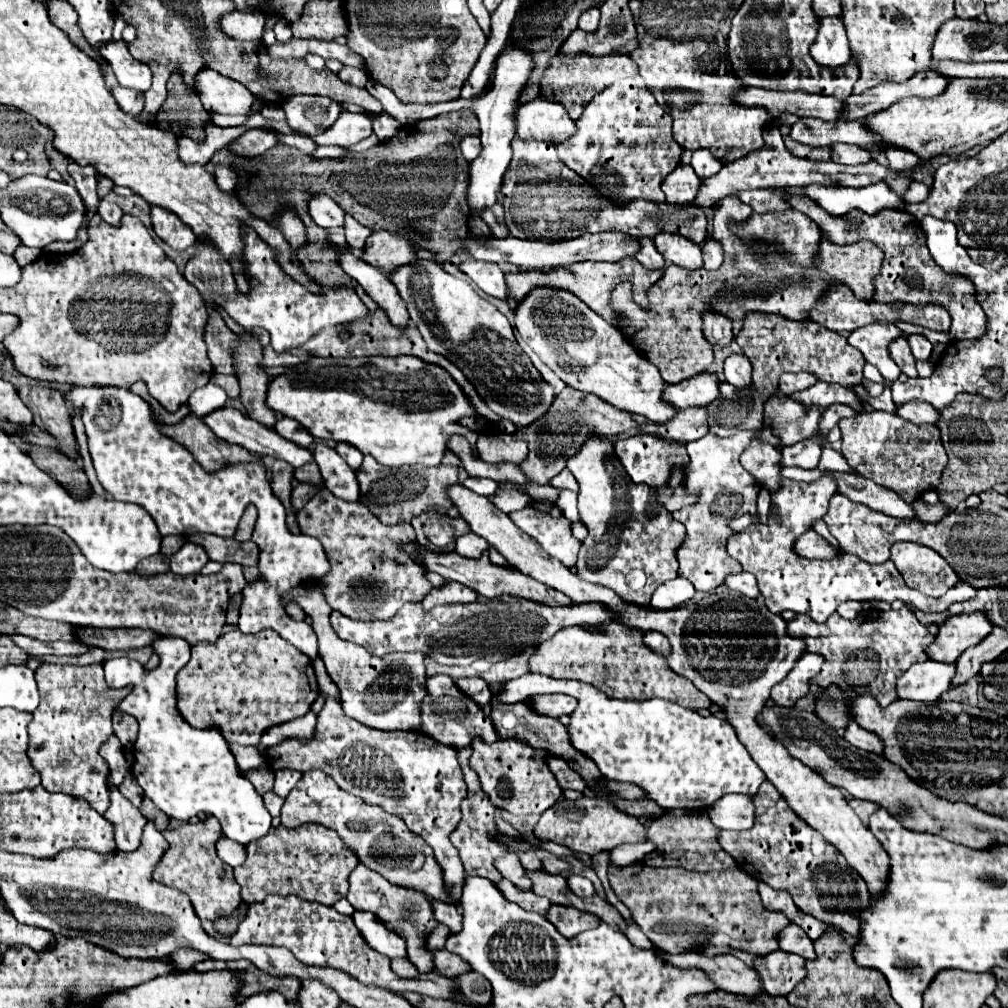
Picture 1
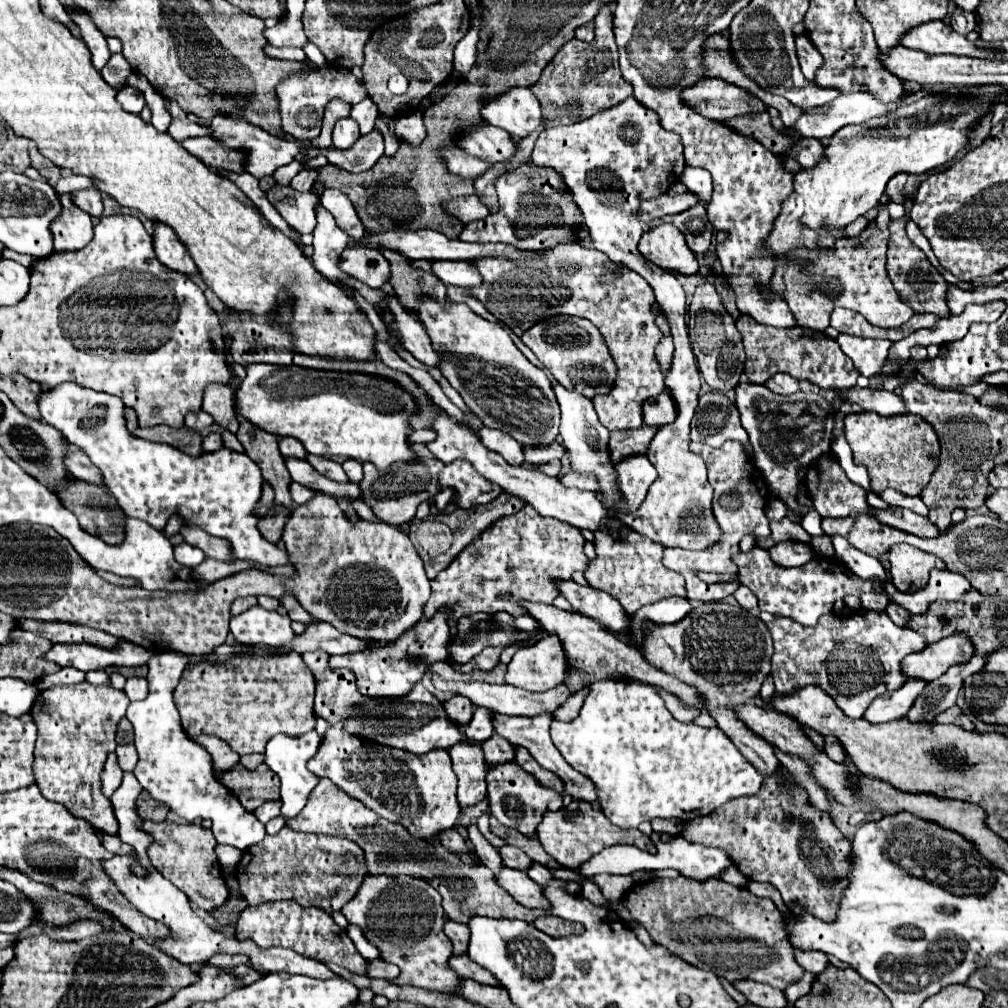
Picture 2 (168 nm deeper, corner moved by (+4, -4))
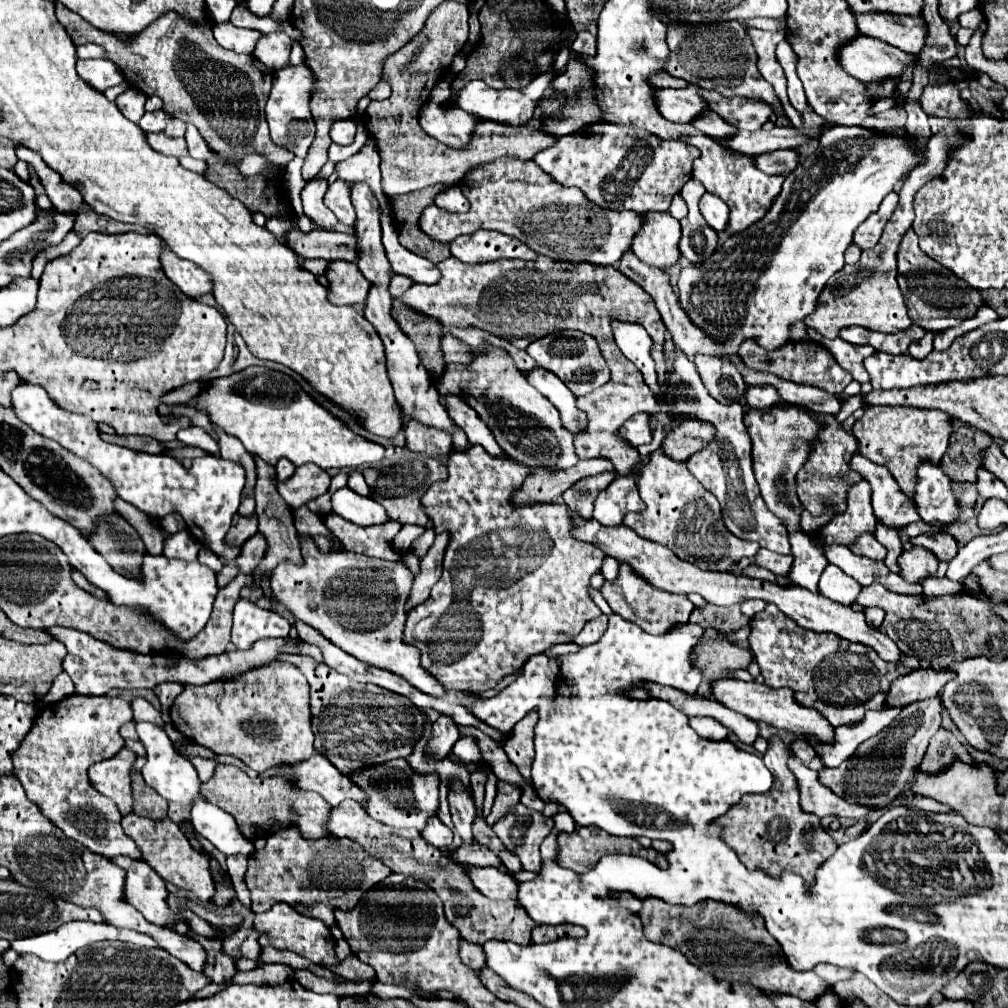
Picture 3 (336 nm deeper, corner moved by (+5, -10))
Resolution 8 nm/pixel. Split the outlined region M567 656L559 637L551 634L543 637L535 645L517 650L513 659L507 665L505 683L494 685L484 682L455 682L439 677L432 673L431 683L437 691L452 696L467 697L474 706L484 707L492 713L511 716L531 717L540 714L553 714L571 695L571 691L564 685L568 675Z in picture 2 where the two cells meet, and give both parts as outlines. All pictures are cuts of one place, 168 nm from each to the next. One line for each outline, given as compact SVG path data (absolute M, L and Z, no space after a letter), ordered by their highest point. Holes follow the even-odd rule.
M551 634L543 637L531 647L522 646L519 648L507 665L504 681L506 684L520 687L520 689L527 692L543 693L564 684L568 675L567 663L567 656L565 656L559 637L556 637L556 634Z
M432 673L431 683L435 686L437 691L442 691L443 693L448 693L452 696L462 696L467 697L474 706L484 707L485 709L492 711L492 713L500 713L504 715L511 716L526 716L531 717L540 714L553 714L557 708L559 708L571 695L571 691L564 684L551 689L550 691L545 691L543 693L531 693L520 689L520 687L514 687L511 684L500 684L494 685L484 682L455 682L443 679L439 677L437 673Z

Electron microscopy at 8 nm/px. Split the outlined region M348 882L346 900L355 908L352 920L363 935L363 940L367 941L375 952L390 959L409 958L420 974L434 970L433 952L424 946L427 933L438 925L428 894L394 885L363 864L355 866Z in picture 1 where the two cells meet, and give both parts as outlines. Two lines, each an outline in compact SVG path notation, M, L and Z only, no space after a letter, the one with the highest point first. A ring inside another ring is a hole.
M363 864L355 866L355 869L348 877L348 882L346 900L352 905L352 908L357 911L370 911L380 921L383 921L383 924L390 926L390 929L394 929L394 931L399 933L406 942L406 958L409 958L409 961L417 967L420 974L434 970L433 952L428 951L424 946L424 939L427 933L438 925L428 894L394 885L387 881L385 877L382 877L380 873L367 868Z
M355 910L352 920L363 935L363 940L367 941L375 952L390 959L406 958L407 947L404 938L394 929L390 929L390 926L383 924L376 915L370 911Z

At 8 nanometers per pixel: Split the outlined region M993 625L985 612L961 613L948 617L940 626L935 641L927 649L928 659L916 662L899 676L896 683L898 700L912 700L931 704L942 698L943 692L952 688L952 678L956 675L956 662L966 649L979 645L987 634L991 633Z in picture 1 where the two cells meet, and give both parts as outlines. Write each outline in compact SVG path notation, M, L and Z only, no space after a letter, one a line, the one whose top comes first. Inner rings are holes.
M985 612L961 613L948 617L940 626L935 641L927 649L928 658L957 662L966 649L979 645L993 625Z
M928 658L916 662L899 676L896 683L898 700L912 700L931 704L952 688L956 662L940 662Z

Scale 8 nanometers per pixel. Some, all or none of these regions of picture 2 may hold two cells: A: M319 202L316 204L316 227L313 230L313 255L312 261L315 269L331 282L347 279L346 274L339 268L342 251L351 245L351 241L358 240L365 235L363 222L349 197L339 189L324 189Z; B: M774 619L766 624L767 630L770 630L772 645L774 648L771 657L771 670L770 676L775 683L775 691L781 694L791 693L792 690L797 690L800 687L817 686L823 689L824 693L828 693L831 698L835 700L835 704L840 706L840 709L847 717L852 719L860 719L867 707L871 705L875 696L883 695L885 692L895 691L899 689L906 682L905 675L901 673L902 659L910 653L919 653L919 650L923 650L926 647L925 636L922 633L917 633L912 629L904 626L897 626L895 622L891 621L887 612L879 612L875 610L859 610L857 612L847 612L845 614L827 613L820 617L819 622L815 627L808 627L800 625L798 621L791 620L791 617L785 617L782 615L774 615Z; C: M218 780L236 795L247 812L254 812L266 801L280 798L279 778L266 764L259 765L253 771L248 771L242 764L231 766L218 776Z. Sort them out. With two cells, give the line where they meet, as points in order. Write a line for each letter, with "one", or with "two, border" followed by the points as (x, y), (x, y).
A: two, border (319, 201), (334, 221), (351, 240)
B: one
C: one

